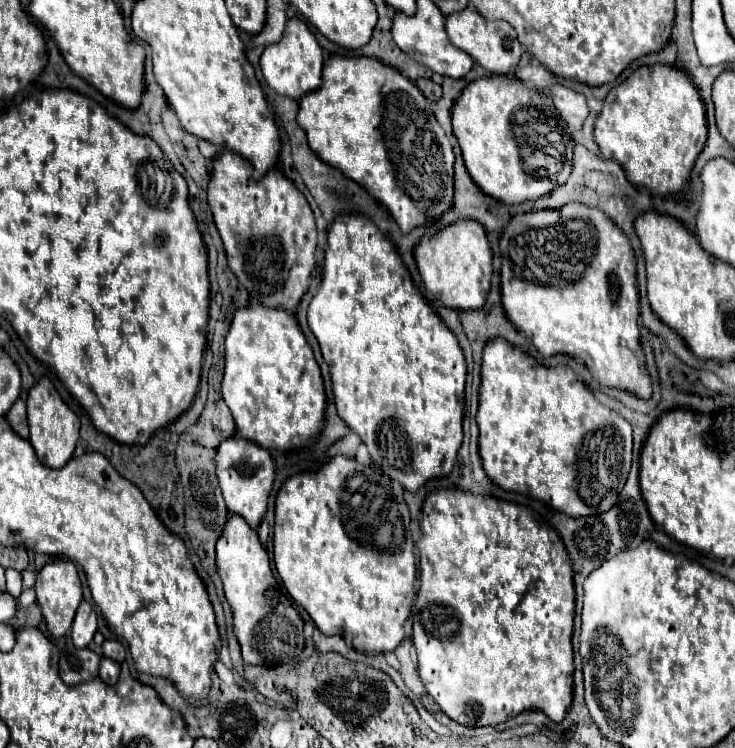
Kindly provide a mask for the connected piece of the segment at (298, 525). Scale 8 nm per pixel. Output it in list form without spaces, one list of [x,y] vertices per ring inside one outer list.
[[[343,454],[333,456],[323,468],[315,470],[315,472],[299,472],[291,478],[287,478],[283,482],[283,486],[277,492],[275,498],[275,526],[273,526],[273,546],[275,546],[275,566],[277,572],[287,588],[287,592],[291,594],[291,598],[303,606],[309,616],[313,618],[313,622],[317,624],[317,628],[321,630],[321,634],[325,636],[335,636],[335,634],[347,634],[347,638],[351,638],[351,644],[355,650],[359,652],[389,652],[395,650],[405,632],[405,620],[409,616],[411,604],[413,604],[413,586],[415,586],[415,574],[417,574],[417,566],[415,566],[415,554],[413,554],[413,538],[411,538],[411,518],[409,518],[409,508],[405,504],[405,500],[397,498],[391,490],[391,486],[383,484],[381,480],[383,474],[377,474],[377,470],[373,466],[363,466],[359,464],[355,458],[347,458]]]

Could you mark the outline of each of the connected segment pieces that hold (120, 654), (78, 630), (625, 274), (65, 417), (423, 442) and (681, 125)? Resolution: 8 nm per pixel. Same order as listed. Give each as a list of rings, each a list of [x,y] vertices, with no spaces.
[[[105,640],[103,656],[111,658],[115,662],[123,662],[125,660],[125,648],[123,648],[123,644],[119,640]]]
[[[81,602],[71,628],[71,640],[75,648],[87,648],[93,642],[95,632],[97,632],[97,614],[87,602]]]
[[[567,204],[561,210],[533,210],[513,216],[499,240],[501,248],[501,302],[511,324],[521,330],[543,358],[569,354],[585,362],[601,386],[623,388],[639,398],[651,396],[645,358],[639,342],[639,292],[635,254],[627,236],[599,210]]]
[[[49,378],[37,380],[37,384],[31,388],[27,398],[27,414],[29,414],[29,430],[31,430],[29,442],[33,444],[39,462],[49,468],[63,468],[73,458],[73,450],[79,440],[79,418],[61,400],[59,392],[55,390]]]
[[[343,212],[329,226],[321,284],[309,304],[309,328],[329,366],[337,412],[369,448],[373,462],[409,492],[417,492],[429,478],[447,476],[463,442],[463,350],[449,326],[415,288],[391,238],[365,216]]]
[[[675,64],[641,66],[625,82],[621,82],[607,94],[603,110],[595,120],[593,136],[603,158],[621,164],[627,178],[635,186],[647,186],[653,194],[659,196],[681,196],[691,168],[707,140],[705,104],[691,76],[683,68],[677,68]]]

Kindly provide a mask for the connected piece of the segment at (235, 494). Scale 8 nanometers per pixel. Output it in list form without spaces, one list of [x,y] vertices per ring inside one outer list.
[[[233,434],[231,438],[225,438],[217,448],[215,472],[217,472],[219,488],[225,498],[227,510],[231,514],[243,516],[249,526],[257,528],[265,510],[267,510],[267,498],[269,498],[273,478],[275,478],[271,454],[265,448],[261,448],[259,444]]]

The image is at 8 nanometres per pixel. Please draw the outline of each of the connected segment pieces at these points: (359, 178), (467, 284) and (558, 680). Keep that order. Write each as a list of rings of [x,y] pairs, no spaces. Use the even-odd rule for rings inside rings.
[[[331,56],[323,66],[323,84],[299,98],[297,122],[307,132],[311,148],[323,162],[331,162],[331,166],[343,170],[347,178],[365,186],[367,192],[399,222],[403,234],[411,232],[415,226],[441,218],[451,206],[453,146],[431,110],[427,114],[427,98],[421,90],[399,70],[381,60],[369,56]]]
[[[461,218],[441,228],[435,234],[423,236],[415,248],[415,262],[419,266],[427,294],[441,300],[447,308],[475,310],[483,306],[489,292],[493,256],[491,256],[485,228],[479,222]]]
[[[437,490],[425,498],[423,518],[421,518],[421,538],[419,538],[419,592],[413,606],[413,646],[417,652],[417,668],[427,694],[435,704],[457,724],[467,728],[497,726],[507,718],[517,716],[525,710],[543,710],[551,720],[563,720],[567,706],[571,704],[573,690],[573,616],[575,616],[575,592],[573,592],[573,572],[567,550],[559,534],[539,516],[529,510],[529,518],[517,516],[517,510],[499,498],[485,494],[469,494],[463,490]]]

